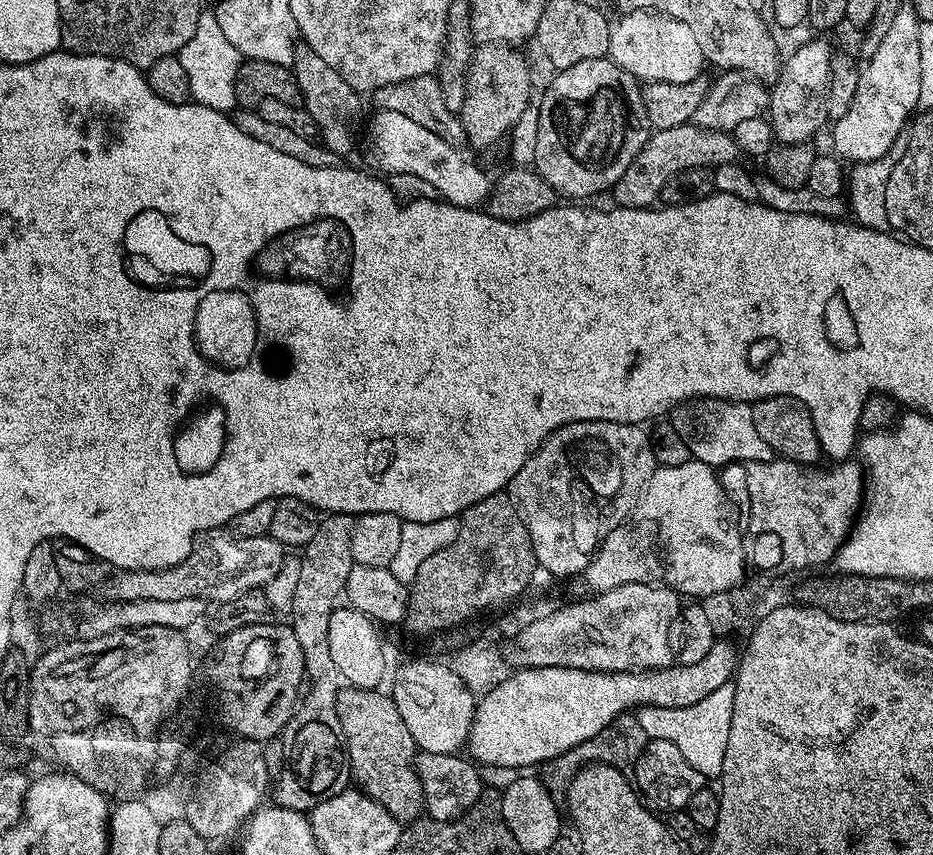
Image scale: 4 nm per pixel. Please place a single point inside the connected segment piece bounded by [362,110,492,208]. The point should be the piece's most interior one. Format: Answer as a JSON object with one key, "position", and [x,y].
{"position":[393,144]}

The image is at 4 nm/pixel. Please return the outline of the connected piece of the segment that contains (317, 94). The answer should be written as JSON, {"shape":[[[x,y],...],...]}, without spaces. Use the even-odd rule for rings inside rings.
{"shape":[[[310,50],[297,51],[294,71],[300,87],[302,106],[308,111],[310,118],[314,118],[319,139],[324,147],[334,154],[338,154],[341,158],[347,157],[347,152],[355,144],[357,147],[358,137],[361,135],[362,125],[366,120],[364,104],[360,101],[363,100],[361,93],[355,92],[350,82],[346,82],[342,74],[334,70],[334,66],[329,66],[322,58],[318,58],[318,54]],[[356,135],[358,135],[357,140]]]}

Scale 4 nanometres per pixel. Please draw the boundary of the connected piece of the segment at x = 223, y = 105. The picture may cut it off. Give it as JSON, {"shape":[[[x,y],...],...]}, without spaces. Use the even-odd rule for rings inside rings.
{"shape":[[[201,11],[194,38],[190,38],[186,46],[182,46],[178,55],[182,67],[186,69],[186,78],[190,78],[190,94],[195,103],[225,114],[231,113],[237,107],[236,79],[242,57],[226,39],[226,34],[222,34],[222,26],[218,26],[215,11]]]}

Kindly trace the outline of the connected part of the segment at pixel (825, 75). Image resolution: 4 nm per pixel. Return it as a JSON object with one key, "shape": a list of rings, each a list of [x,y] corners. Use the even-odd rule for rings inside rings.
{"shape":[[[808,40],[800,44],[792,53],[787,53],[786,59],[780,65],[780,72],[776,75],[770,88],[770,99],[766,109],[772,121],[772,129],[777,141],[781,144],[807,144],[812,135],[828,120],[828,87],[832,77],[832,57],[834,48],[824,40]]]}

